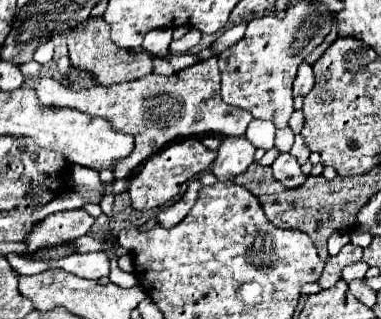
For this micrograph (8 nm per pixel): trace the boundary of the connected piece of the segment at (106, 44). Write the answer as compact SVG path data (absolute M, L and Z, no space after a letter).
M88 17L84 23L78 23L78 25L84 25L80 29L74 29L70 35L68 35L68 49L70 49L70 61L74 67L80 67L80 69L86 69L94 75L94 79L100 83L100 85L112 85L112 83L122 83L122 81L130 81L130 79L138 79L138 77L144 77L148 73L152 73L154 65L150 61L150 53L146 51L130 51L130 49L120 49L112 43L110 39L110 25L104 23L102 17Z

